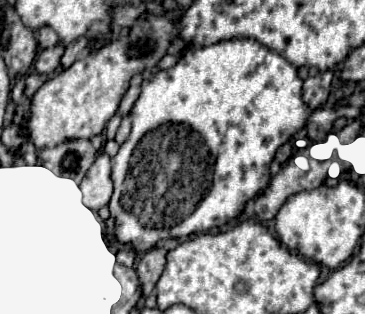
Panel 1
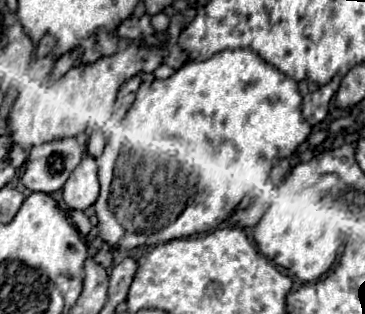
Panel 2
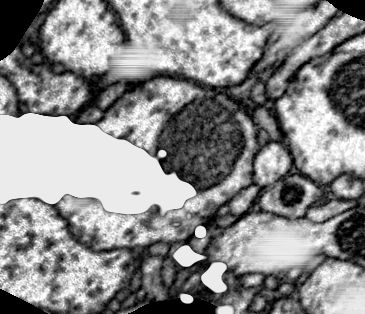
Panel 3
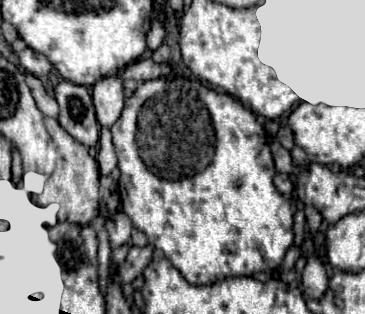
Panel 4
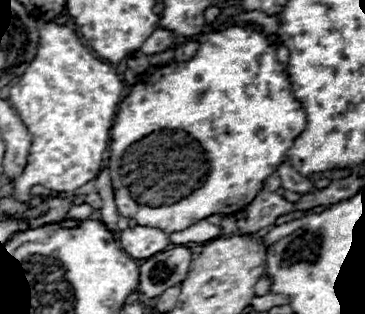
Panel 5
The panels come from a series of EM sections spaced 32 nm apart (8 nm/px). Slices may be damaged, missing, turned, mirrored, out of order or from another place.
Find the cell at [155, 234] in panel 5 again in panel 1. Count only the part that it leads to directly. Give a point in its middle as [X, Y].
[95, 191]

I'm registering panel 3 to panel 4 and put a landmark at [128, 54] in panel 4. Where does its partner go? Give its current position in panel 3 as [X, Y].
[282, 117]

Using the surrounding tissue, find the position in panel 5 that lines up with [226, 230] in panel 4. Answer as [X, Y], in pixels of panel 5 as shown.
[247, 97]

